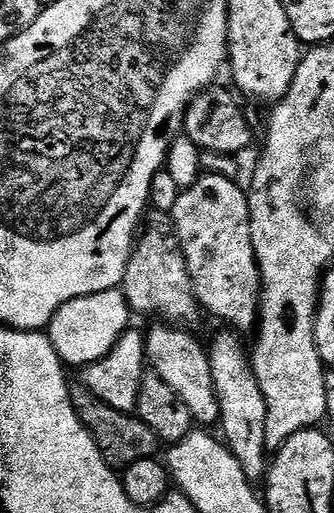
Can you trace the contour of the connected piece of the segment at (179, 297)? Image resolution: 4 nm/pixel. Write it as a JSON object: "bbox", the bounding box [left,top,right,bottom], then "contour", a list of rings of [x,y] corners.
{"bbox":[123,214,203,325],"contour":[[[172,214],[157,215],[148,220],[147,226],[140,232],[133,249],[133,256],[125,270],[123,290],[129,302],[130,312],[141,315],[161,315],[170,325],[193,325],[203,316],[203,308],[193,296],[191,273],[187,269],[185,254],[173,224]]]}

